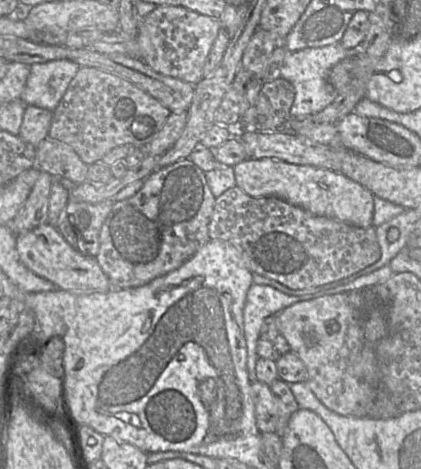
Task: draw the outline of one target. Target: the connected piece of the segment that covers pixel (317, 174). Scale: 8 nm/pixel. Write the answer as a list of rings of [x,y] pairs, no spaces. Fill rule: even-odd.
[[[248,158],[233,166],[233,170],[236,186],[251,197],[279,197],[314,215],[326,216],[361,228],[372,225],[375,196],[341,173],[273,158]]]

